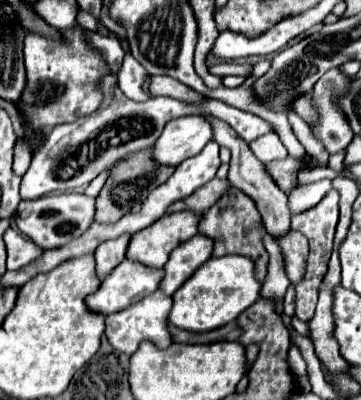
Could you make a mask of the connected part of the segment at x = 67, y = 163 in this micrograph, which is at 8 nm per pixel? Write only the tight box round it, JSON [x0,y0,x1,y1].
[21,73,287,199]

